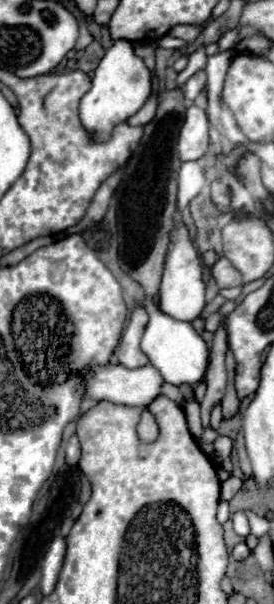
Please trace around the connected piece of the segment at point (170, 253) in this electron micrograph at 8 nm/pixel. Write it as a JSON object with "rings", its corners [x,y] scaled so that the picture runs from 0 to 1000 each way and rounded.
{"rings":[[[639,369],[617,386],[617,409],[609,409],[609,422],[602,422],[580,512],[631,528],[704,531],[734,522],[741,508],[748,508],[748,469],[734,462],[734,432],[697,402],[690,379],[675,376],[675,369]]]}

